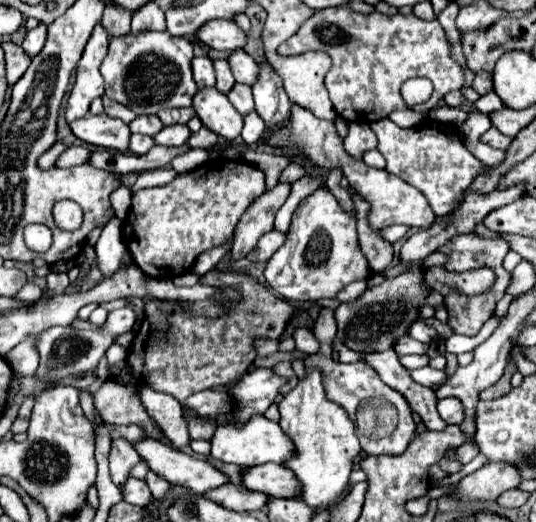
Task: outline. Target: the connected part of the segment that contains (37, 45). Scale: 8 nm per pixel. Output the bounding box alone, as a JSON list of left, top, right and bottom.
[22,22,46,56]

